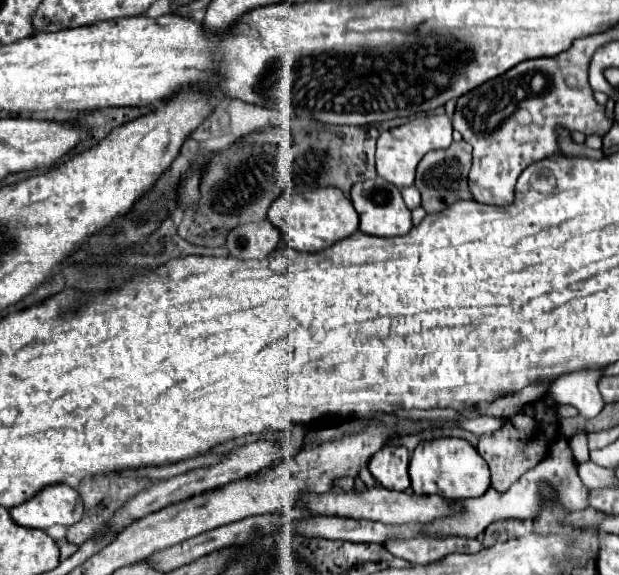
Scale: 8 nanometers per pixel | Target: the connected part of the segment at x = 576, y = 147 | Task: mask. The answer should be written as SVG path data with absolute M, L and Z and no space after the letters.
M557 127L557 141L559 141L559 149L567 155L585 155L585 157L591 157L591 159L601 159L603 157L603 151L599 149L591 149L587 147L585 143L575 143L571 139L571 133L563 127Z

